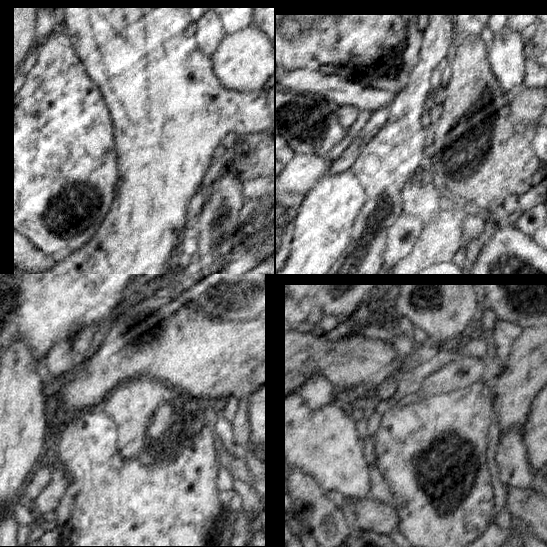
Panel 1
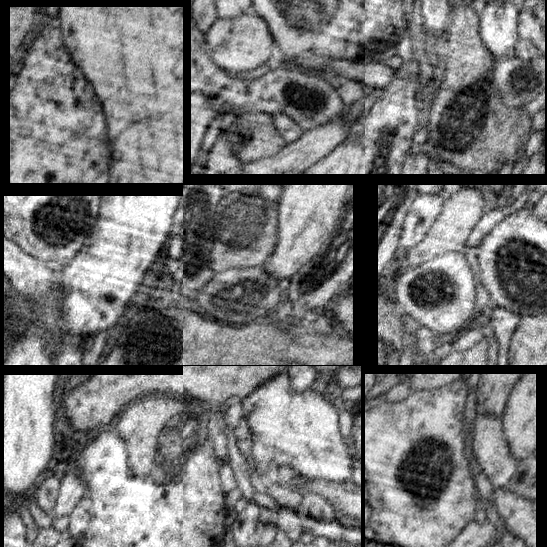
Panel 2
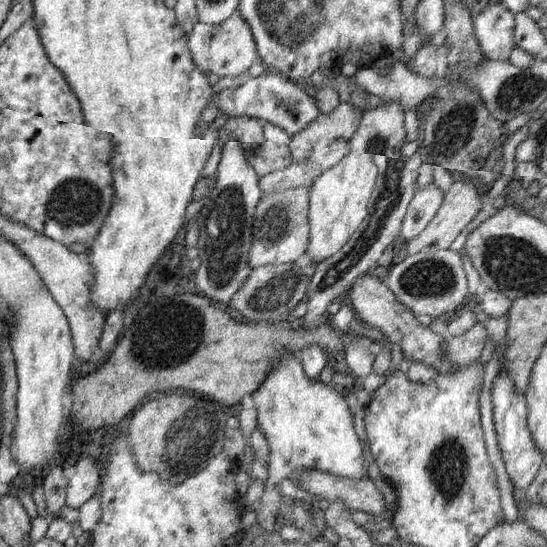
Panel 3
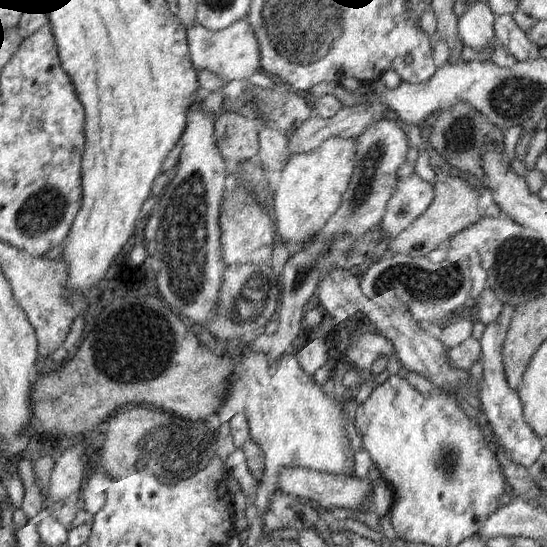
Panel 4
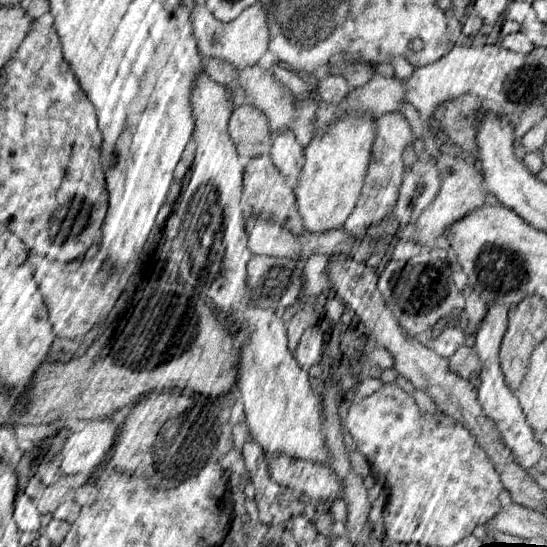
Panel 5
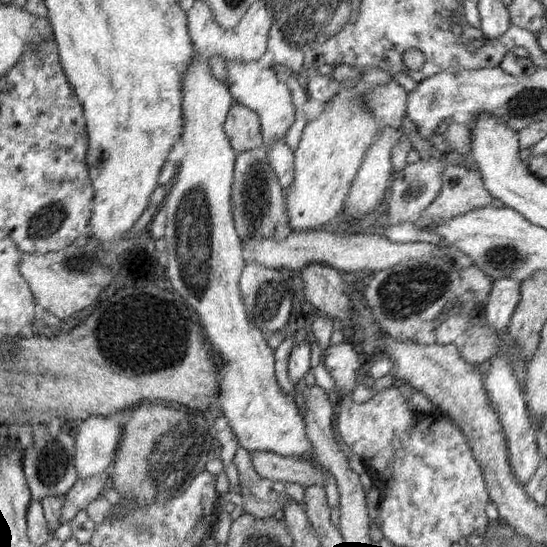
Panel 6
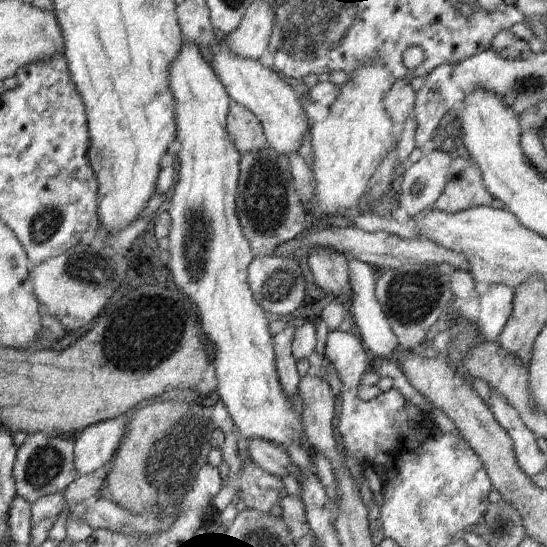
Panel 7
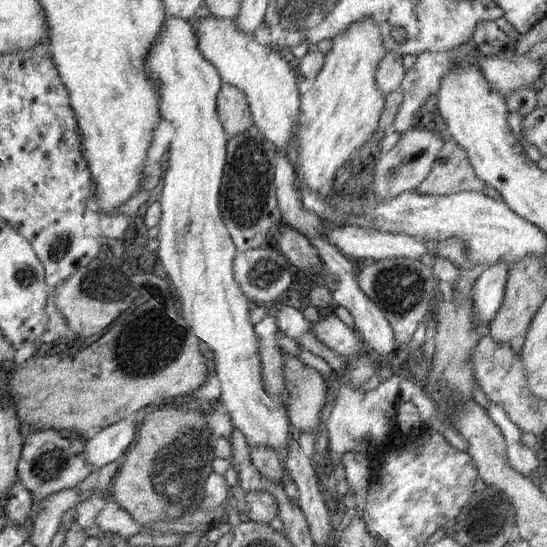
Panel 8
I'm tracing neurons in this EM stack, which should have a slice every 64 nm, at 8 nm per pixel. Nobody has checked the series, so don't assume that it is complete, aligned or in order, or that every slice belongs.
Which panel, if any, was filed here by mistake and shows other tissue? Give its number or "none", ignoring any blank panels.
none

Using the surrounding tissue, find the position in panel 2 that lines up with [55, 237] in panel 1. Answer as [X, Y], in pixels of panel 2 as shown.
[44, 244]

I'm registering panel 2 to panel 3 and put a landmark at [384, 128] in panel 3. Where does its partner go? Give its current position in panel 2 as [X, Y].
[392, 118]

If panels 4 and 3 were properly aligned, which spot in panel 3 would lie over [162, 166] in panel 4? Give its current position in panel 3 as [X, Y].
[197, 174]

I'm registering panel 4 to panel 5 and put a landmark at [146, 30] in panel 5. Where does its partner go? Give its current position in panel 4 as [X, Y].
[139, 36]

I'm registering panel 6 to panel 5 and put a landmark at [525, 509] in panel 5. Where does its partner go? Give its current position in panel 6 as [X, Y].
[513, 525]

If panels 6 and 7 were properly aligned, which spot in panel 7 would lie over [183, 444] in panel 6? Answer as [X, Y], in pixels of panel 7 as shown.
[184, 437]

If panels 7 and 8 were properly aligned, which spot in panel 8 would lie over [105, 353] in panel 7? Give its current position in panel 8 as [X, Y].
[113, 361]

